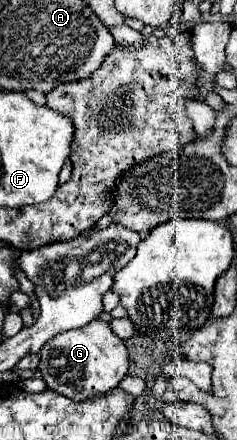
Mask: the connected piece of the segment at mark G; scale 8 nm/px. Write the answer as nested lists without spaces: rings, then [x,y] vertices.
[[[99,320],[83,326],[83,330],[71,330],[53,336],[49,344],[41,348],[39,356],[39,372],[41,378],[47,382],[47,388],[77,402],[97,394],[107,394],[123,380],[129,368],[129,356],[123,340],[113,334],[107,322]]]

